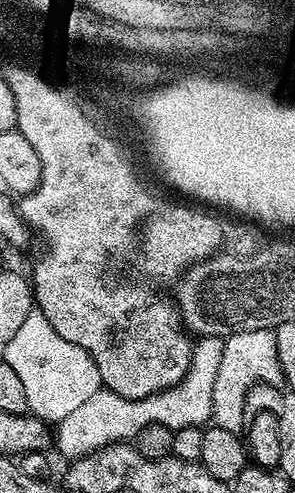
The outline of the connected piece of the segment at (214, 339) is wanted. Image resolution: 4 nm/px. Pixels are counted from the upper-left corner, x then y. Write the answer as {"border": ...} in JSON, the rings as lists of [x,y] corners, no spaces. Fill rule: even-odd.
{"border":[[[218,335],[201,338],[195,344],[190,369],[180,383],[145,399],[118,397],[118,393],[102,389],[83,405],[78,405],[70,417],[54,427],[54,447],[65,455],[65,460],[81,459],[95,451],[101,451],[112,443],[126,443],[135,440],[148,425],[164,425],[170,430],[187,427],[204,427],[212,417],[212,402],[216,379],[220,376],[220,362],[224,339]]]}

